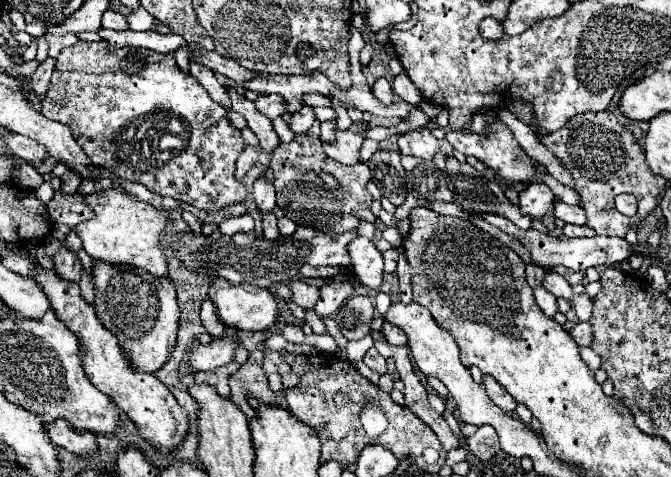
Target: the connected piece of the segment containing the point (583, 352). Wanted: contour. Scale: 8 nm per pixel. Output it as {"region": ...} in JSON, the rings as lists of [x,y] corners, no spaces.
{"region":[[[580,348],[580,356],[582,356],[582,360],[586,362],[586,366],[590,368],[590,370],[598,370],[600,368],[600,364],[602,364],[602,360],[600,360],[600,356],[592,350],[592,348]]]}

